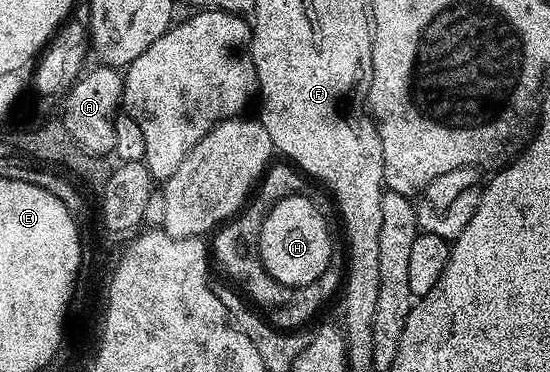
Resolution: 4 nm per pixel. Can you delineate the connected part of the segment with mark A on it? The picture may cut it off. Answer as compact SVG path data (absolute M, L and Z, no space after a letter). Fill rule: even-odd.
M97 64L94 67L94 70L86 69L64 93L63 101L65 103L61 106L61 118L65 121L65 130L73 137L74 144L82 146L87 152L86 155L109 156L113 154L113 145L115 144L115 124L113 122L117 119L123 106L121 93L125 84L120 69L104 64Z

